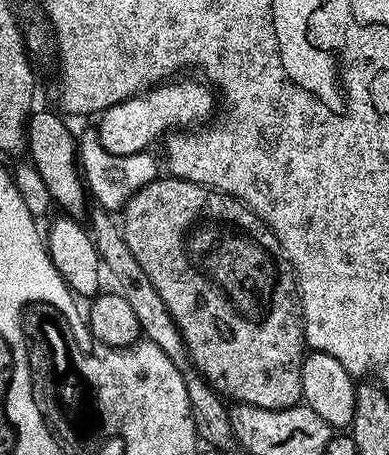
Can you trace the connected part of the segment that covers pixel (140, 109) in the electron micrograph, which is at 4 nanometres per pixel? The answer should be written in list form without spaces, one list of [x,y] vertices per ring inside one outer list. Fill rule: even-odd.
[[[180,80],[161,84],[135,98],[127,98],[125,102],[103,110],[98,118],[100,123],[94,126],[94,133],[102,148],[120,157],[140,154],[149,149],[148,145],[155,138],[163,139],[173,128],[184,128],[180,126],[188,126],[191,122],[198,121],[203,114],[213,113],[211,89],[203,90],[196,82],[176,81]]]

